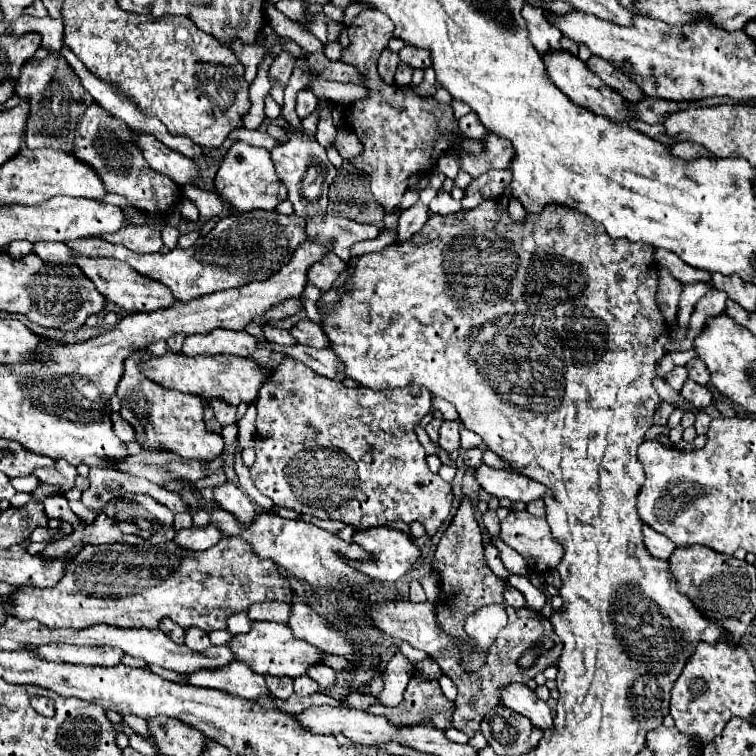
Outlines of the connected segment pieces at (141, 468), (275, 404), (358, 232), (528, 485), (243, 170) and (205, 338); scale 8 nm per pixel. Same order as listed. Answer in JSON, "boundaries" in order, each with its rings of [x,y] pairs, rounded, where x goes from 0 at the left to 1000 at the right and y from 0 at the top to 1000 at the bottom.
{"boundaries":[[[[181,599],[168,602],[163,610],[155,610],[149,620],[189,631],[205,642],[218,642],[229,635],[266,634],[266,615],[261,610],[245,610],[242,604],[229,604],[226,599]]],[[[377,472],[358,493],[358,499],[353,501],[353,507],[345,512],[343,528],[337,530],[340,538],[340,578],[337,578],[337,599],[340,607],[332,615],[332,634],[337,639],[337,644],[353,655],[356,660],[361,660],[364,668],[369,671],[380,671],[388,673],[393,679],[409,679],[419,687],[440,687],[440,689],[454,689],[456,694],[464,694],[467,700],[488,700],[488,697],[501,697],[501,694],[512,694],[515,689],[533,689],[533,692],[546,692],[554,689],[565,708],[573,710],[578,705],[578,700],[586,694],[586,689],[594,684],[597,676],[597,642],[589,639],[578,626],[570,626],[565,618],[565,599],[560,594],[560,589],[552,583],[552,575],[546,570],[546,565],[562,552],[562,546],[570,538],[570,520],[565,515],[557,515],[554,520],[546,520],[546,512],[536,512],[536,515],[507,515],[504,520],[493,517],[493,515],[462,515],[454,507],[446,507],[440,501],[425,499],[419,493],[414,493],[409,485],[403,485],[398,478],[390,478],[388,472]]],[[[419,287],[419,292],[406,292],[406,313],[419,316],[422,321],[438,321],[440,335],[454,345],[462,343],[462,329],[472,319],[496,316],[501,311],[501,300],[470,295],[456,287]]],[[[636,615],[628,623],[628,634],[639,649],[644,649],[657,660],[668,657],[673,663],[700,665],[705,660],[716,660],[718,655],[726,655],[726,647],[721,647],[721,642],[697,634],[694,628],[671,620],[655,620],[647,615]]],[[[308,189],[303,202],[298,205],[287,234],[284,234],[287,258],[306,269],[308,279],[335,279],[335,276],[353,276],[361,279],[372,266],[380,263],[380,247],[366,234],[358,202],[348,194],[335,194],[327,189]]],[[[284,435],[282,440],[250,443],[242,454],[245,470],[311,470],[332,472],[340,462],[337,446],[324,438]]]]}

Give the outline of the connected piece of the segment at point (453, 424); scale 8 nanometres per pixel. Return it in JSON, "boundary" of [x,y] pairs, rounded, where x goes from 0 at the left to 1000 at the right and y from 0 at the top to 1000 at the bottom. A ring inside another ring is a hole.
{"boundary":[[[586,557],[581,570],[581,589],[586,597],[597,599],[607,594],[607,570],[610,570],[610,557]]]}

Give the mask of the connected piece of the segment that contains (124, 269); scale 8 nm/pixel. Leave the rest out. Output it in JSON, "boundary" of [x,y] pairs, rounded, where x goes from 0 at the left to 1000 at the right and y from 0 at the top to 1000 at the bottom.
{"boundary":[[[94,335],[94,345],[99,353],[104,353],[110,358],[112,366],[118,366],[128,385],[147,401],[163,406],[163,409],[171,409],[171,411],[205,411],[205,409],[218,409],[224,403],[231,401],[229,390],[224,388],[224,382],[218,382],[218,377],[202,372],[202,369],[194,369],[194,366],[187,366],[187,361],[176,358],[171,351],[155,345],[155,343],[147,343],[147,340],[115,340],[115,337],[107,337],[107,335]]]}

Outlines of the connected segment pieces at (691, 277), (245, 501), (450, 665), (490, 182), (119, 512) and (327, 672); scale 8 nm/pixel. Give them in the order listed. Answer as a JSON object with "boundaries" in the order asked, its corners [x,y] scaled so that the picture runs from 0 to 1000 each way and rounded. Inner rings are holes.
{"boundaries":[[[[869,329],[866,332],[866,345],[869,351],[874,353],[882,353],[890,366],[896,366],[903,377],[906,374],[940,374],[940,361],[938,358],[930,358],[930,356],[917,356],[914,351],[906,351],[893,335],[880,335],[877,329]]],[[[306,636],[284,644],[284,663],[292,668],[292,673],[303,676],[319,697],[329,697],[340,681],[337,668],[329,663],[329,657]]],[[[668,803],[668,808],[671,808],[673,821],[671,821],[671,827],[660,835],[655,851],[649,853],[649,858],[647,858],[647,864],[644,864],[644,877],[642,877],[642,882],[634,885],[631,890],[615,890],[615,888],[610,885],[607,872],[612,872],[612,869],[618,866],[615,861],[591,856],[591,858],[586,858],[581,866],[573,869],[573,872],[578,874],[578,880],[583,882],[586,893],[597,896],[599,903],[607,906],[607,909],[604,909],[604,911],[607,911],[607,919],[604,919],[604,925],[602,925],[602,940],[599,940],[599,962],[607,964],[607,967],[612,967],[618,975],[626,975],[628,970],[636,967],[634,959],[636,959],[636,954],[642,951],[642,943],[647,943],[647,940],[652,940],[655,935],[663,935],[663,933],[665,933],[665,927],[663,927],[663,909],[668,909],[668,906],[673,906],[673,903],[697,903],[700,898],[708,898],[710,890],[721,888],[721,885],[729,882],[729,880],[737,880],[737,872],[739,872],[742,858],[745,858],[745,851],[742,851],[742,845],[734,840],[734,835],[731,835],[726,819],[718,816],[713,808],[705,808],[705,806],[697,806],[697,803],[692,803],[692,806]],[[716,843],[731,845],[731,848],[734,848],[734,856],[731,856],[726,864],[716,866],[716,872],[713,872],[700,888],[687,888],[684,872],[687,872],[700,856],[705,856]]],[[[652,226],[652,229],[642,229],[642,234],[631,234],[623,239],[623,245],[615,253],[615,261],[610,266],[612,276],[628,276],[636,269],[647,266],[647,263],[657,263],[668,247],[676,242],[676,226]]],[[[173,655],[171,660],[149,660],[142,665],[142,671],[128,681],[123,694],[112,694],[104,689],[104,684],[91,673],[91,665],[86,657],[65,657],[65,663],[57,663],[60,679],[65,687],[75,687],[83,692],[97,694],[97,705],[89,710],[81,710],[78,716],[62,721],[54,729],[57,739],[81,739],[81,734],[102,721],[139,721],[139,718],[168,718],[168,721],[187,721],[189,716],[197,718],[218,718],[231,710],[229,702],[229,679],[208,665],[202,657],[192,655]]],[[[414,880],[414,885],[409,885],[406,893],[409,893],[414,901],[419,901],[425,911],[435,911],[435,909],[440,909],[443,901],[446,901],[443,888],[440,888],[438,882],[433,882],[433,880]]]]}

